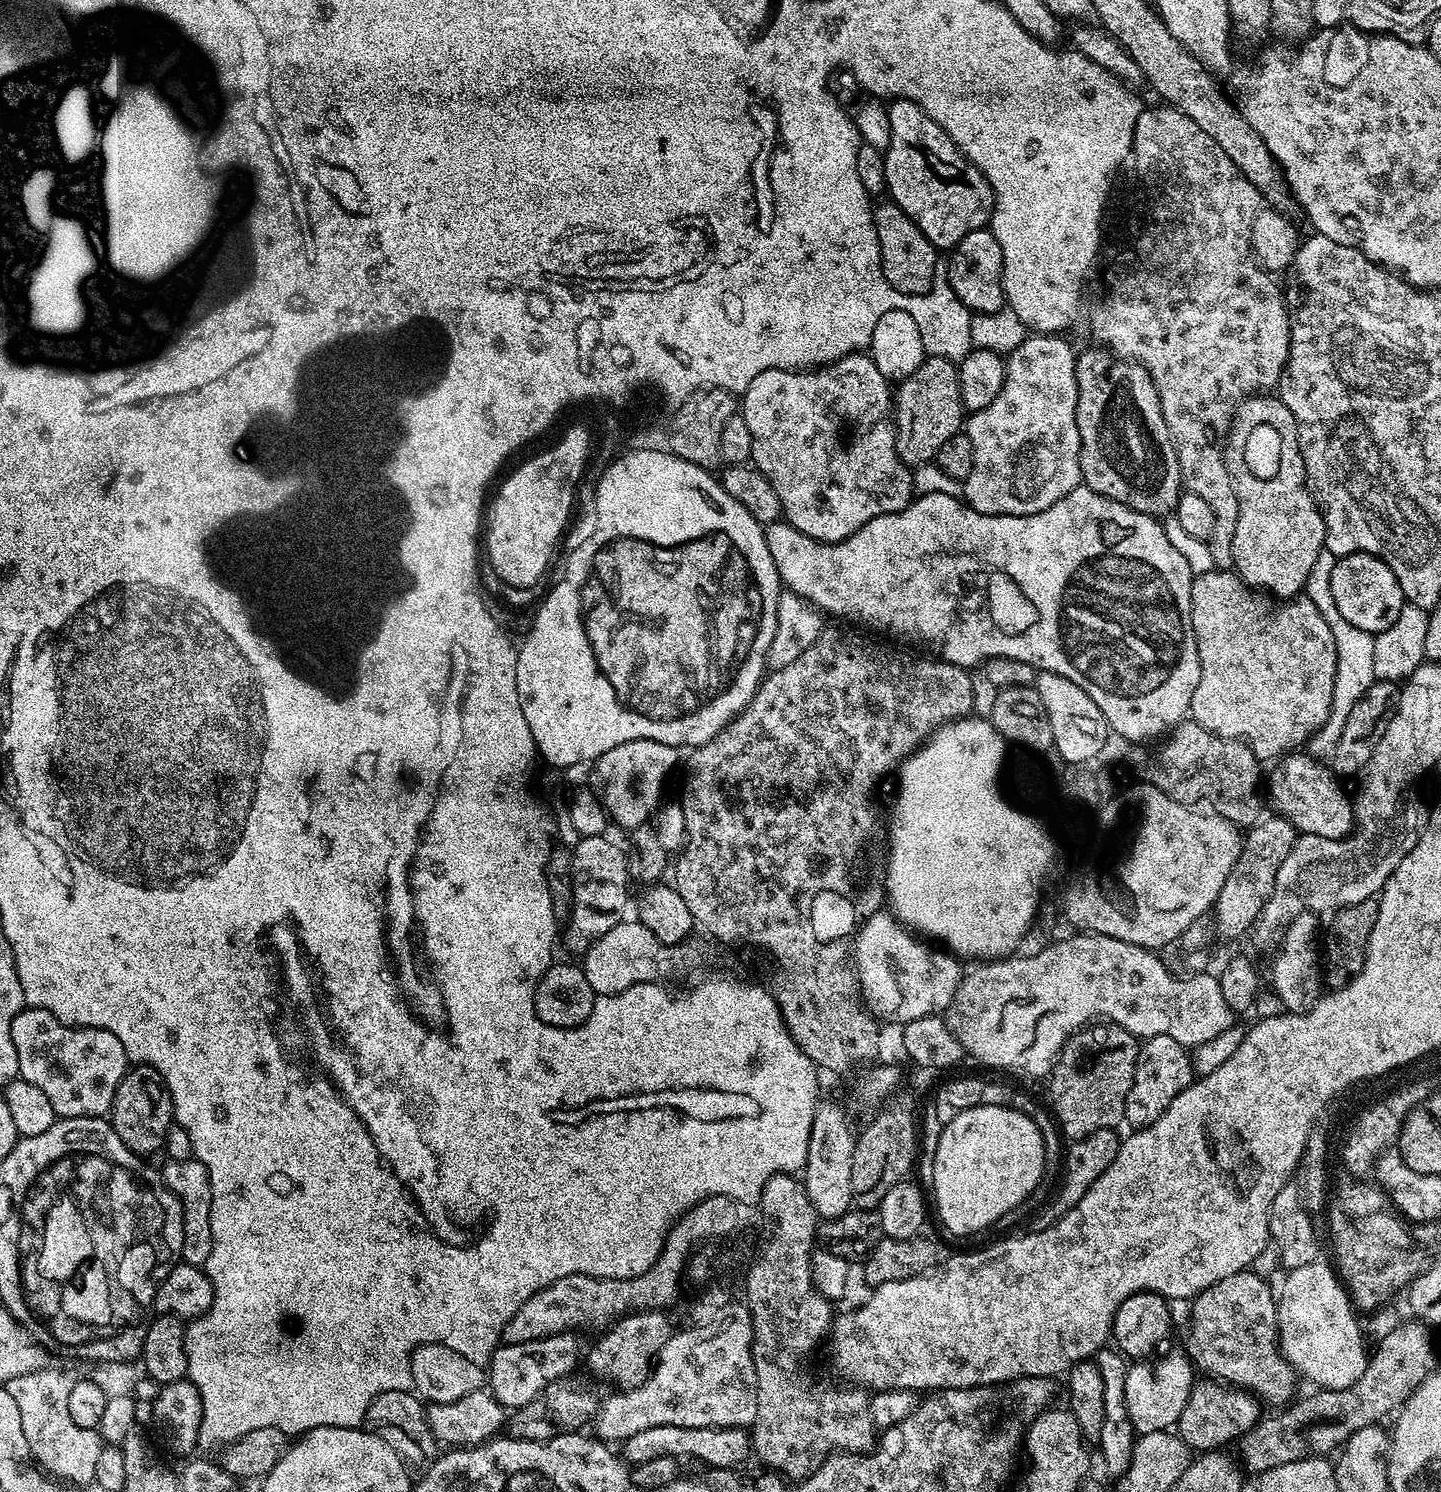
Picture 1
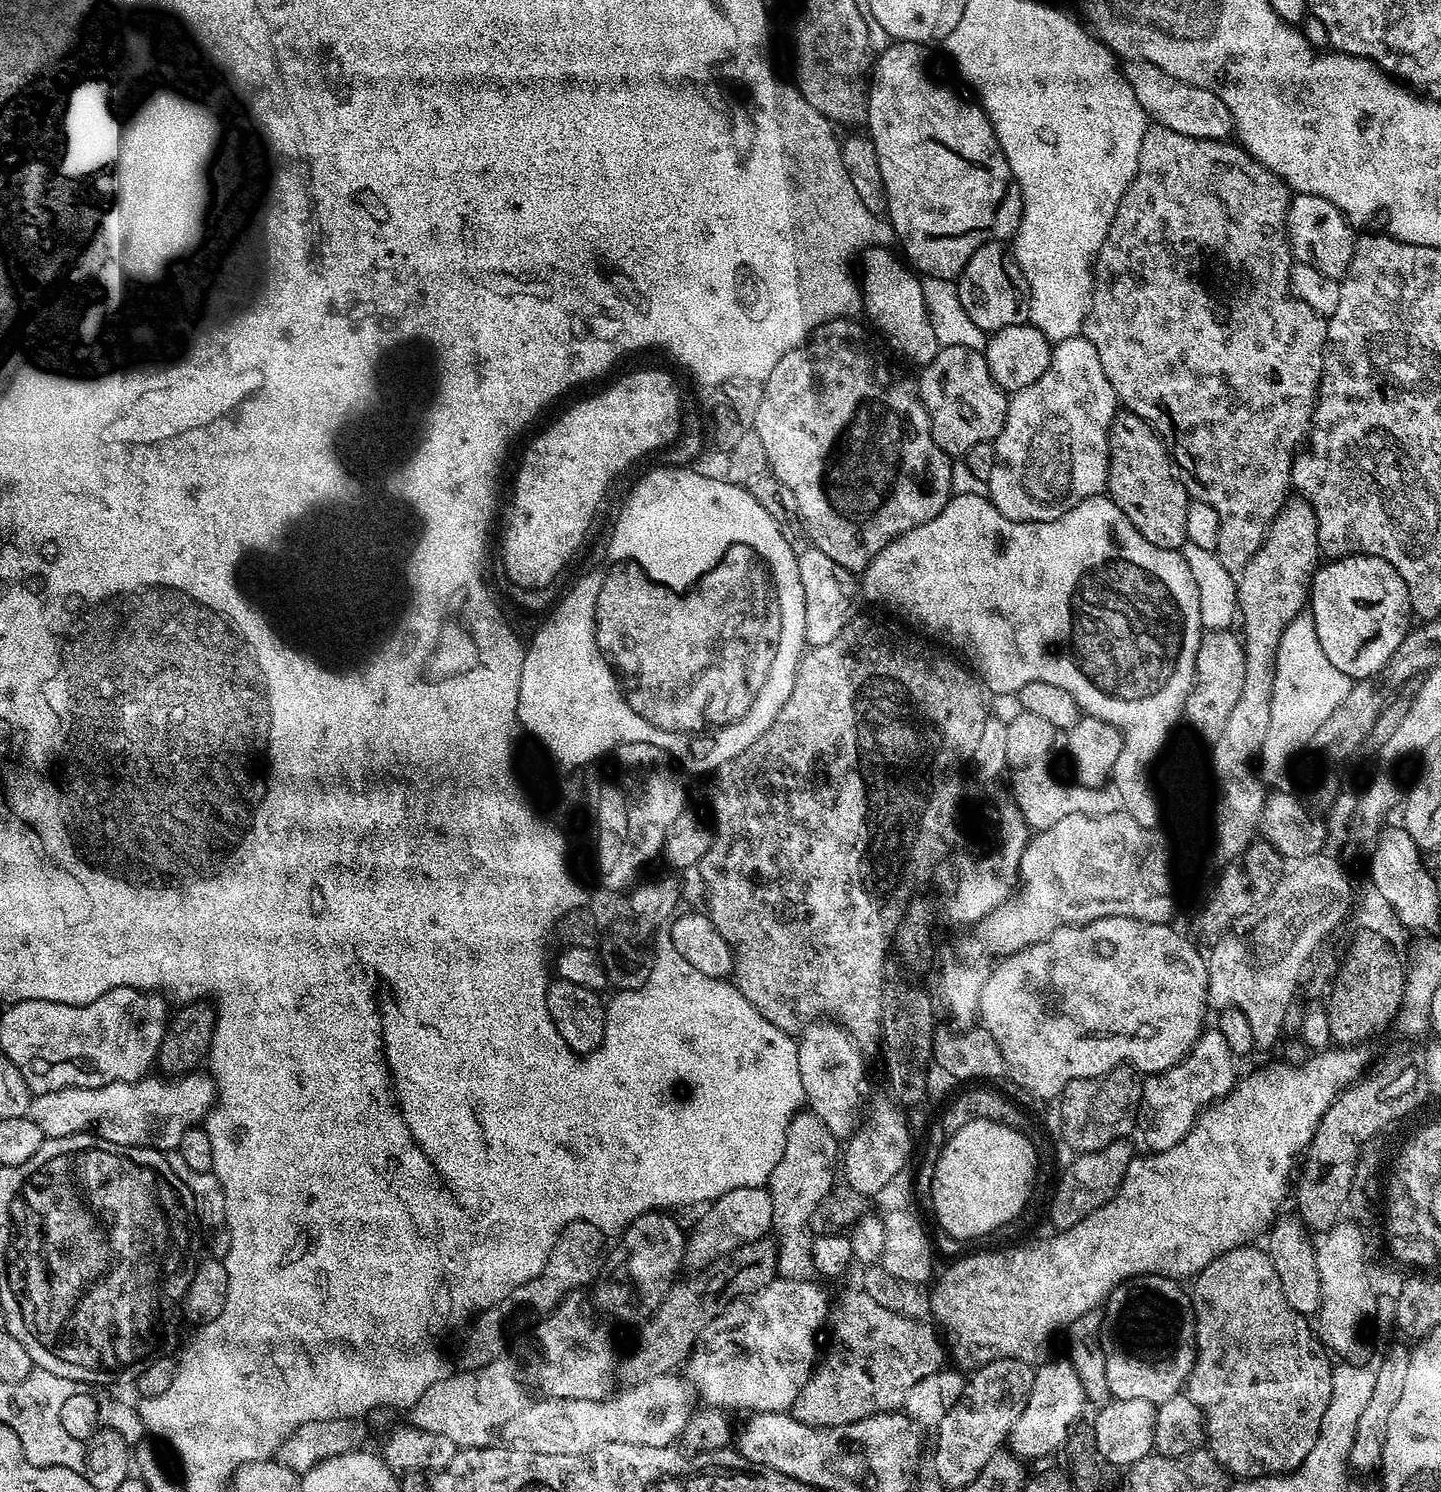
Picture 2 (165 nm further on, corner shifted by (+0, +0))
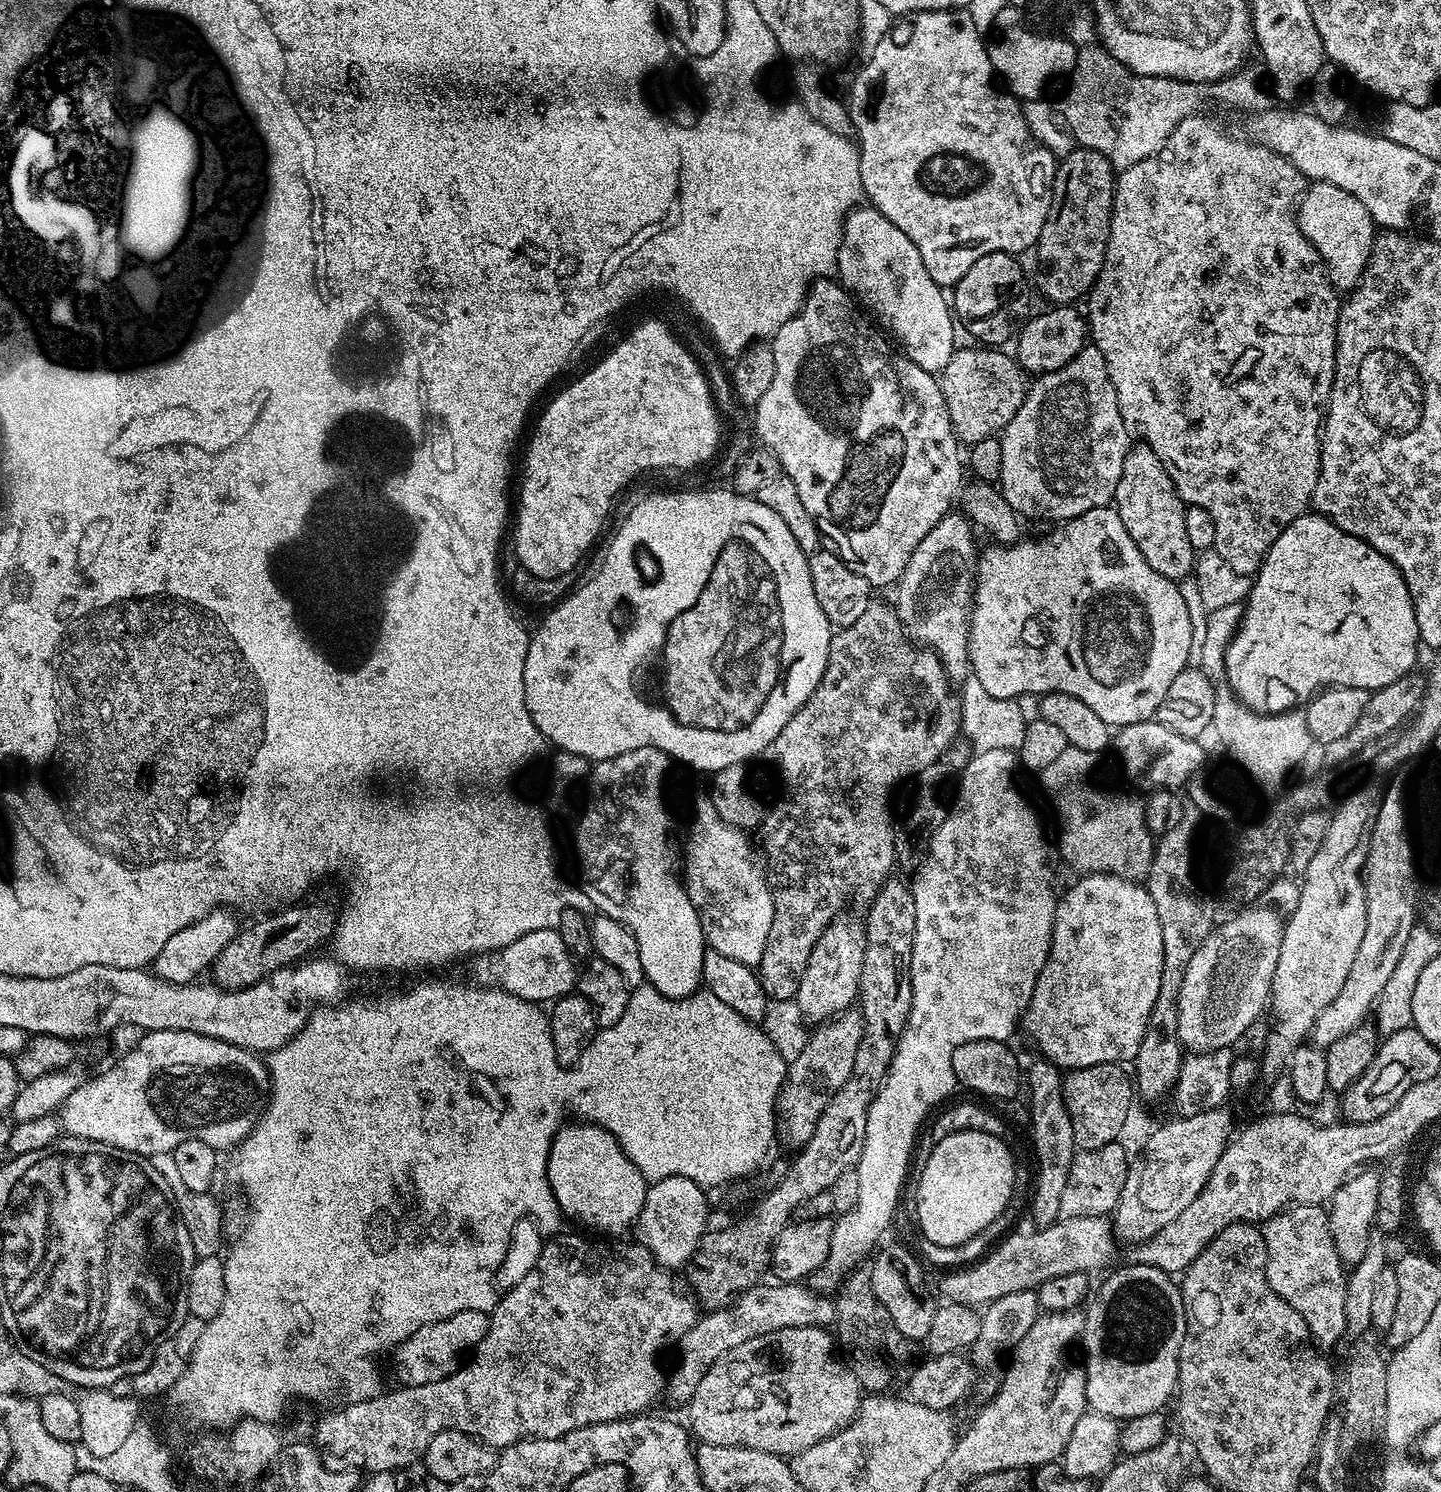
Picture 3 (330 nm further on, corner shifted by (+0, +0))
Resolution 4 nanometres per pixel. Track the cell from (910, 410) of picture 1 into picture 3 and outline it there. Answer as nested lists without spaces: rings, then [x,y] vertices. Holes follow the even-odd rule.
[[[992,346],[957,348],[938,379],[956,438],[968,446],[982,442],[982,438],[999,437],[1010,418],[1018,414],[1030,387],[1029,377],[1015,355],[1007,356],[1004,350]]]

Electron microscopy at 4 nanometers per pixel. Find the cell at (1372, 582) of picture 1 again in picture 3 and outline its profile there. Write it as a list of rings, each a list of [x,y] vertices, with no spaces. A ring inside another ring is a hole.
[[[1305,514],[1298,517],[1286,530],[1278,534],[1274,546],[1264,555],[1260,568],[1256,571],[1253,588],[1249,592],[1246,603],[1243,605],[1243,616],[1240,627],[1233,634],[1232,640],[1225,650],[1225,674],[1236,699],[1247,708],[1257,713],[1280,713],[1287,712],[1290,708],[1288,703],[1288,692],[1300,698],[1312,698],[1321,691],[1322,686],[1358,686],[1375,690],[1382,686],[1390,686],[1390,682],[1398,682],[1398,678],[1408,675],[1417,667],[1416,648],[1421,647],[1420,631],[1418,622],[1414,618],[1414,606],[1410,598],[1410,590],[1402,578],[1400,571],[1374,546],[1362,542],[1362,538],[1354,538],[1354,534],[1346,534],[1334,522],[1330,522],[1319,514]]]

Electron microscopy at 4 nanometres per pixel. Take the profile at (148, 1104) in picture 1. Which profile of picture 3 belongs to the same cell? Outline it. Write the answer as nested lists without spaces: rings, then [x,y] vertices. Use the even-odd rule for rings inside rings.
[[[300,902],[297,903],[295,906],[285,907],[288,908],[285,910],[285,912],[276,912],[273,914],[273,916],[268,916],[265,918],[265,920],[260,920],[257,922],[257,924],[250,925],[249,928],[245,930],[245,932],[244,929],[242,931],[239,931],[237,933],[237,936],[234,937],[230,943],[228,943],[228,945],[226,946],[226,950],[222,950],[222,954],[218,954],[218,958],[210,966],[211,983],[215,984],[216,987],[221,990],[231,990],[233,988],[249,988],[250,986],[254,986],[258,982],[262,982],[262,978],[266,978],[270,974],[274,974],[280,968],[289,967],[297,962],[303,961],[305,958],[311,957],[313,953],[315,953],[312,951],[314,951],[315,948],[319,946],[319,944],[324,944],[327,942],[327,940],[329,943],[329,941],[333,939],[336,930],[336,921],[338,919],[337,909],[335,910],[332,909],[331,906],[328,904],[304,904],[304,903],[308,902]]]

